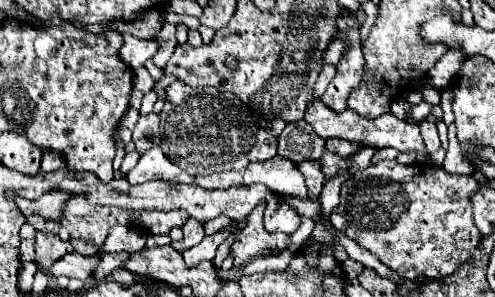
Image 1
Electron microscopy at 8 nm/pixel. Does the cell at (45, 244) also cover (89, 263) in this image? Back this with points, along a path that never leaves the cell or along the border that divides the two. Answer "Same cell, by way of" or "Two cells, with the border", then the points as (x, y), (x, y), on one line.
Two cells, with the border (48, 272), (49, 268), (61, 256), (67, 255), (68, 253), (74, 251)

